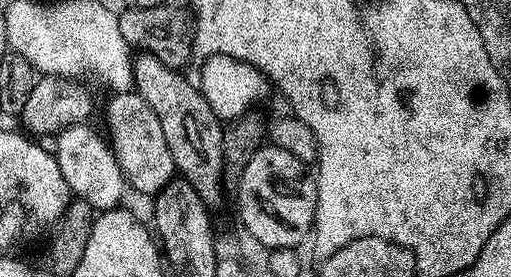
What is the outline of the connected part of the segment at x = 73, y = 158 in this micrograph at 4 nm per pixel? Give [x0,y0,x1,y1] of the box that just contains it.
[52,123,128,211]

